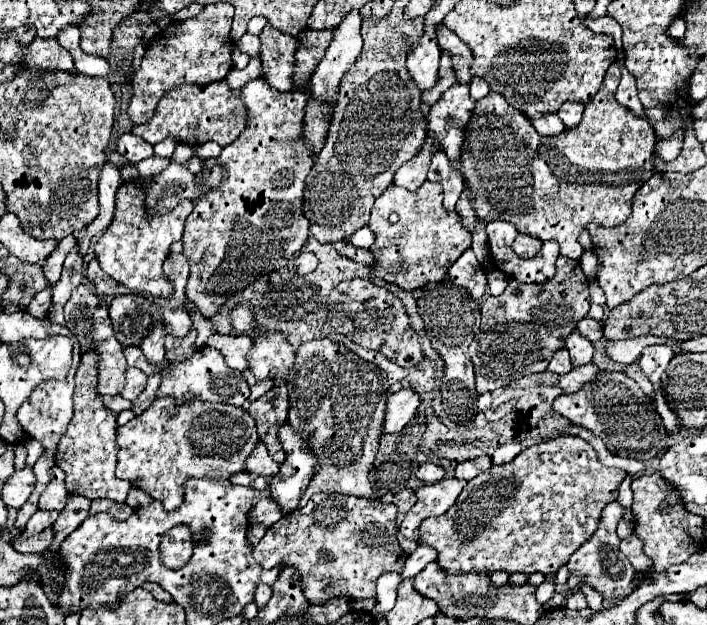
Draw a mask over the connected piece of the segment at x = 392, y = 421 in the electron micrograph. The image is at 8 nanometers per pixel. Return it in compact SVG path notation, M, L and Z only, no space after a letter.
M404 386L396 394L392 394L388 400L388 406L386 406L382 436L400 432L410 422L410 418L416 414L418 404L420 404L418 394L408 386Z

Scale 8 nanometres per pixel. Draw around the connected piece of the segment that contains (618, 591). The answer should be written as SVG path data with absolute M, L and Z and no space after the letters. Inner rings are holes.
M612 502L604 508L600 524L596 528L596 532L570 556L570 562L566 564L570 570L570 578L568 578L568 588L578 588L580 582L588 582L590 586L594 586L606 600L612 598L624 598L634 590L634 568L628 562L628 558L620 552L618 544L620 538L616 534L616 524L620 522L624 514L624 508L618 502Z

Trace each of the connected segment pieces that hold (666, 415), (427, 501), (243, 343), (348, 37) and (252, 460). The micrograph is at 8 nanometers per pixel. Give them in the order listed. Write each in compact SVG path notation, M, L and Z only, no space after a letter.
M656 390L656 394L654 394L654 402L656 402L656 410L658 410L658 414L662 416L662 422L664 422L666 430L668 430L668 432L678 432L678 428L680 428L680 420L678 420L676 414L668 408L668 404L666 404L664 396L660 394L660 390Z
M444 478L432 486L422 486L416 490L418 502L414 504L414 508L404 516L402 524L400 524L400 532L406 538L418 540L418 528L420 522L424 518L430 516L440 516L442 512L446 512L458 498L458 494L464 490L466 480L458 480L458 478Z
M212 334L206 342L206 346L216 348L222 352L226 364L234 370L248 370L248 352L252 350L252 338L238 334L238 336L226 336L226 334Z
M350 10L342 18L340 26L334 28L332 44L326 48L324 58L320 60L316 72L310 78L312 96L316 100L330 102L336 98L344 72L350 68L350 64L362 50L360 24L362 24L360 10Z
M258 442L258 446L252 450L252 454L248 456L248 460L246 460L246 470L248 472L252 472L252 474L256 474L256 476L274 476L276 472L278 472L278 468L280 468L280 464L278 462L274 462L270 456L268 456L268 450L264 448L264 444L260 444Z

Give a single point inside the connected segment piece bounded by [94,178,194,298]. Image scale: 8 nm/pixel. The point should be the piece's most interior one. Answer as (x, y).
(132, 250)

